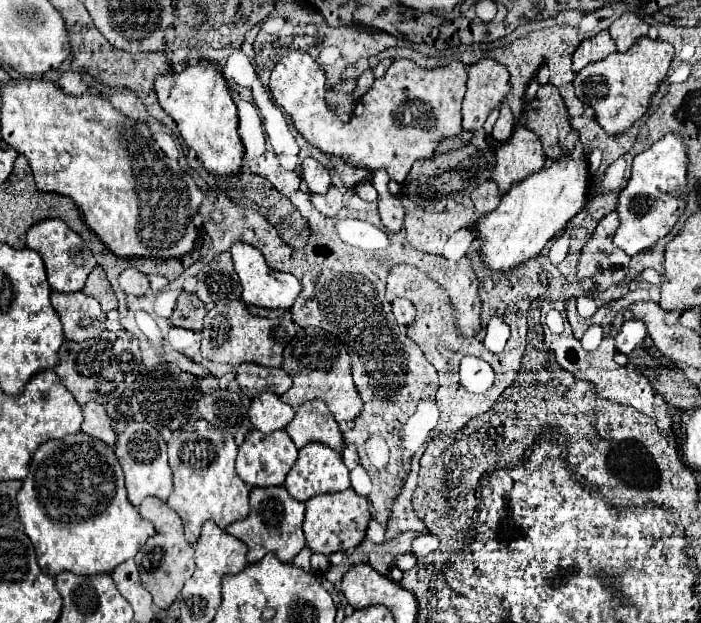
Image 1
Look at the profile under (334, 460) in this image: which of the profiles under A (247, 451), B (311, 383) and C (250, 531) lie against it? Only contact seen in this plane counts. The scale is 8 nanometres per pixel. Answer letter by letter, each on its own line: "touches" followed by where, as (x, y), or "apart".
A: touches (292, 467)
B: apart
C: touches (291, 496)

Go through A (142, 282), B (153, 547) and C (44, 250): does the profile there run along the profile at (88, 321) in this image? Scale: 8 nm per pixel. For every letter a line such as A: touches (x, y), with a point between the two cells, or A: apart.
A: apart
B: apart
C: touches (66, 292)

